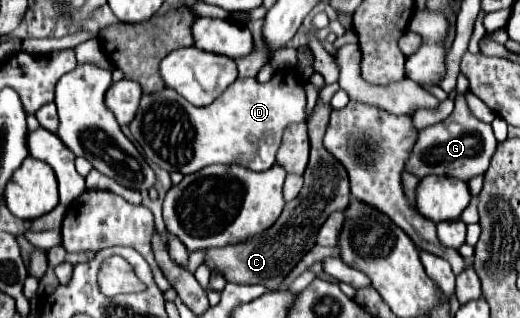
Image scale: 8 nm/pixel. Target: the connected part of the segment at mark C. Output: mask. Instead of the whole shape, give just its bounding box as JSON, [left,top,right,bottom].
[206,100,352,290]

